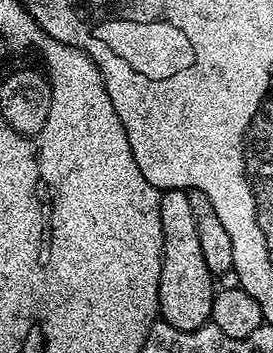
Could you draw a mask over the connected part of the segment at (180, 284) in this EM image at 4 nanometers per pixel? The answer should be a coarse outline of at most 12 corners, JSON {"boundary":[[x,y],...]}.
{"boundary":[[186,191],[160,194],[159,315],[208,326],[217,290]]}

